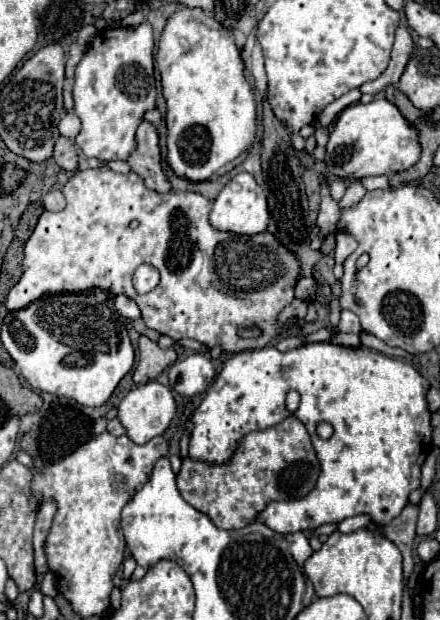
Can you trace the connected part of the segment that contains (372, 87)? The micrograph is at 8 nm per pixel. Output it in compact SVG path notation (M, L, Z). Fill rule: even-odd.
M399 26L397 32L395 32L395 42L393 42L393 50L391 50L391 62L387 66L387 70L373 82L367 82L363 84L359 90L363 94L379 94L381 90L385 90L389 84L397 84L401 74L405 72L405 66L409 64L411 60L411 54L413 54L413 48L415 48L415 42L413 42L413 36L407 28Z

